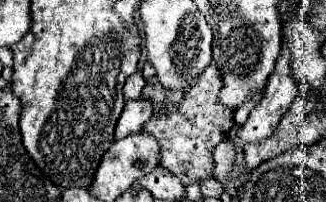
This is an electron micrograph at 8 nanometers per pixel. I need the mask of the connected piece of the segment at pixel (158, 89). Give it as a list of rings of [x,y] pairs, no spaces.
[[[212,61],[198,81],[190,89],[170,91],[164,89],[158,77],[146,79],[142,95],[152,103],[152,117],[144,125],[146,133],[154,133],[160,141],[160,165],[182,179],[184,185],[214,177],[214,147],[230,139],[230,129],[234,127],[234,109],[220,101],[222,73]]]

